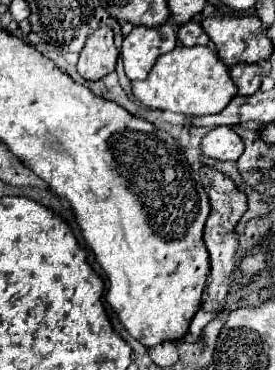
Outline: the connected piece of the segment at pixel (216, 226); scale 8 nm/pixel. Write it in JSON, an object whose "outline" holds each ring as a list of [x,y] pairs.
{"outline":[[[204,168],[204,174],[206,178],[210,180],[210,186],[208,186],[208,196],[210,196],[210,216],[206,220],[206,228],[204,228],[204,244],[208,248],[208,254],[210,254],[210,280],[208,282],[208,298],[204,302],[204,310],[206,312],[218,312],[222,310],[224,306],[224,298],[226,298],[226,292],[228,292],[228,286],[230,286],[230,272],[234,268],[234,256],[236,256],[236,250],[238,250],[238,240],[236,240],[236,234],[234,234],[234,226],[236,222],[240,220],[240,216],[246,212],[246,196],[242,192],[236,190],[234,182],[230,178],[226,178],[224,174],[220,174],[218,170],[210,170],[210,168]]]}

